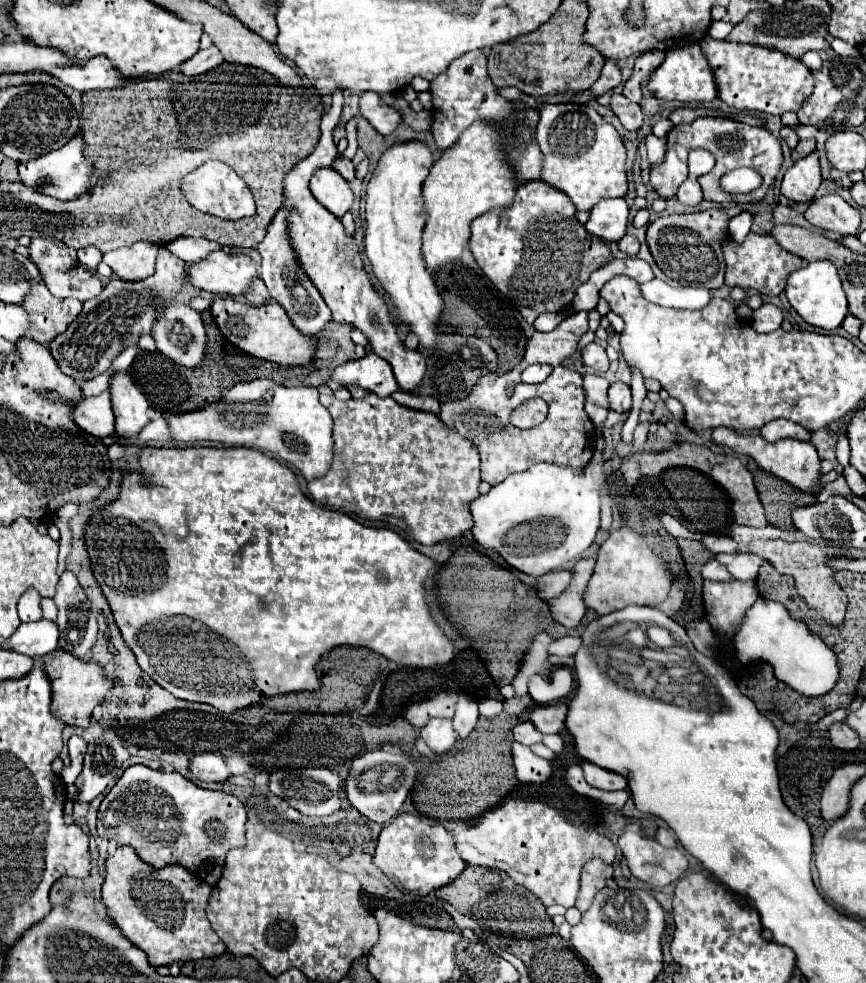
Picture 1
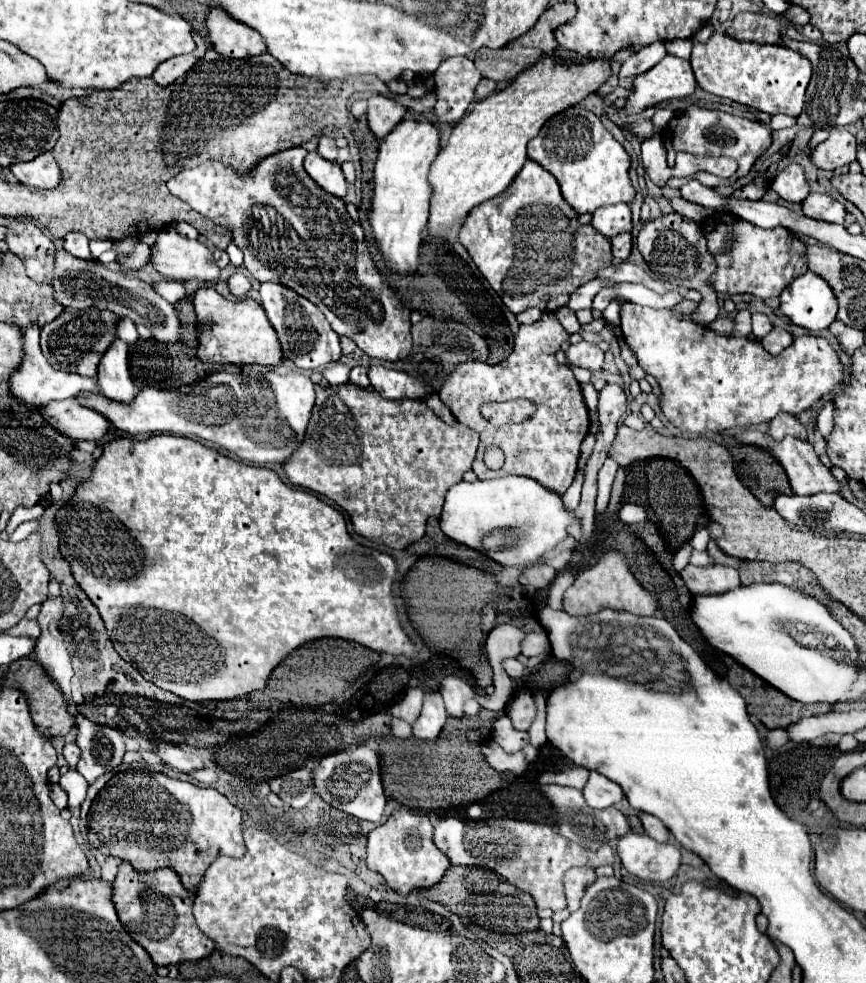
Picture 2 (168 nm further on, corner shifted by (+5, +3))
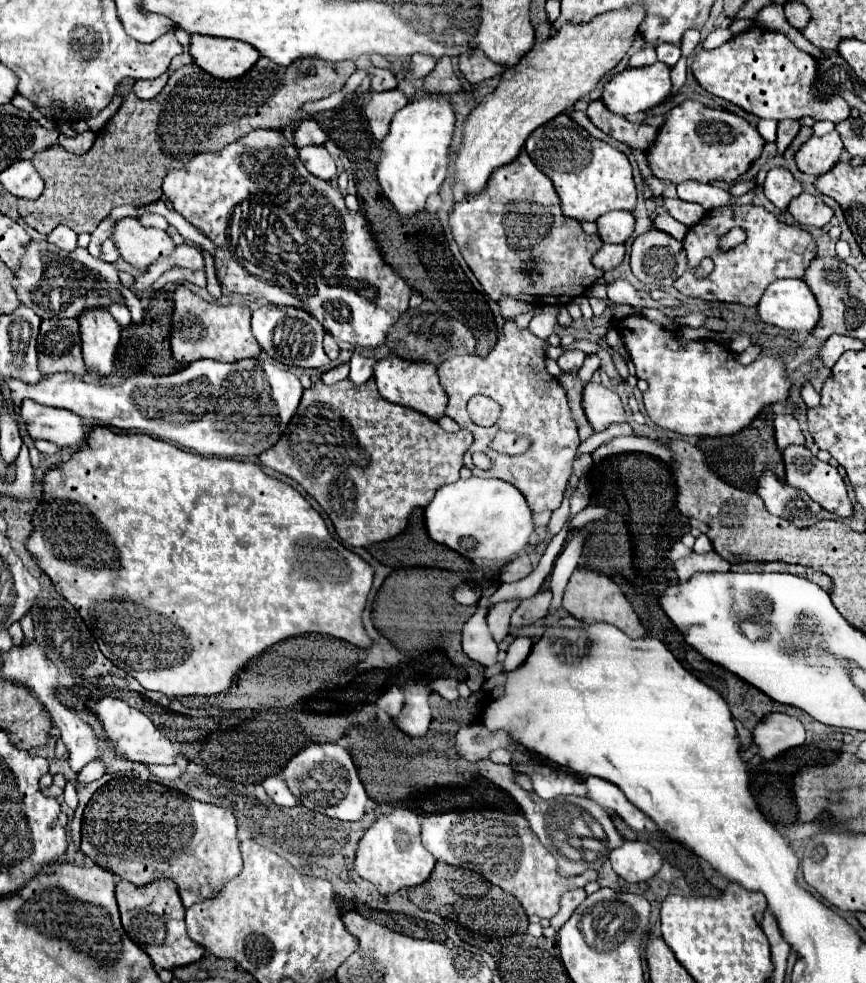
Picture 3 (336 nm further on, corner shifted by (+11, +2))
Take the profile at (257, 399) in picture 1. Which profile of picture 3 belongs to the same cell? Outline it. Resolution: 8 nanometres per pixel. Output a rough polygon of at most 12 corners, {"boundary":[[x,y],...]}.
{"boundary":[[256,358],[168,376],[58,372],[30,398],[202,456],[254,460],[304,392]]}

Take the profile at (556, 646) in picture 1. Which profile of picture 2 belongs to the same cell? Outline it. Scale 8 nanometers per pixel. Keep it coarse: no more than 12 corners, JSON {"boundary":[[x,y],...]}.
{"boundary":[[546,631],[528,633],[522,641],[522,655],[550,655]]}

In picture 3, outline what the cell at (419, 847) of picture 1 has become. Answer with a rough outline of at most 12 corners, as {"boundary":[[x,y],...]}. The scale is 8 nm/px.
{"boundary":[[406,808],[362,836],[354,868],[380,894],[422,884],[434,856]]}

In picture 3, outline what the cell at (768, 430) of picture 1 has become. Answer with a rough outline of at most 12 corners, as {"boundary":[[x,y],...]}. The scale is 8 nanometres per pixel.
{"boundary":[[776,416],[776,444],[780,452],[790,444],[804,444],[794,416]]}

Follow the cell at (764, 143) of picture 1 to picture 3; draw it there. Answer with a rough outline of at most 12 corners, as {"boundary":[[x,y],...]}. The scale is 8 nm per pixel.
{"boundary":[[686,100],[646,156],[656,178],[730,184],[764,138]]}

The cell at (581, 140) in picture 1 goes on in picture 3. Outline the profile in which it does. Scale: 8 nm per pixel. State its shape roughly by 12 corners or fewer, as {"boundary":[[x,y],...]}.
{"boundary":[[566,114],[524,148],[562,212],[596,222],[636,208],[626,154]]}

